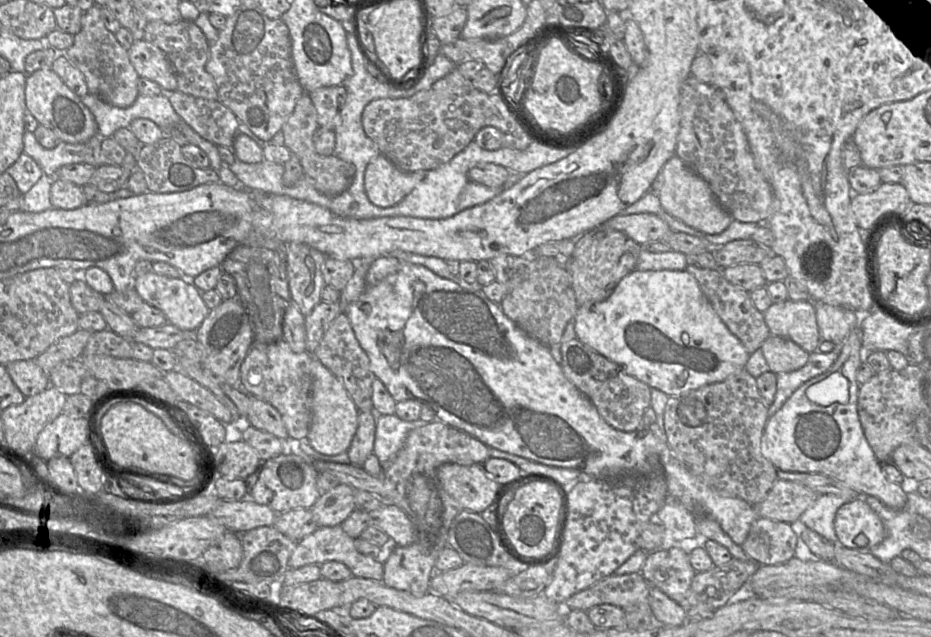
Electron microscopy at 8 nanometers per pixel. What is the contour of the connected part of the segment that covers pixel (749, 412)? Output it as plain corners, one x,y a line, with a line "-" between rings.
743,369
724,381
702,386
680,396
670,396
664,411
667,444
692,475
700,478
719,494
740,498
752,505
759,504
778,479
778,470
763,456
761,450
769,407
759,393
756,378

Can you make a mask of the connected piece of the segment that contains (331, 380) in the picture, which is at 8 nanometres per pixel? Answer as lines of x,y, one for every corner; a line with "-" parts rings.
317,358
312,359
312,420
307,434
308,443
325,455
347,451
358,426
358,409
344,385

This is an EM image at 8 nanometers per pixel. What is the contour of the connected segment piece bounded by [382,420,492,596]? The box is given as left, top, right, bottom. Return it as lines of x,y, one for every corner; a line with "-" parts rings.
440,420
426,423
425,425
417,427
408,433
403,447
397,453
394,460
391,462
390,466
387,469
383,470
382,477
385,481
394,484
394,505
396,505
400,509
402,509
405,512
405,514
408,516
408,518
411,520
411,522
413,523
413,525
417,531
417,538
412,544
410,544
408,546
396,546
391,551
387,560
383,564
384,565
384,575
383,575
382,581
386,586
410,592
411,594
413,594
415,596
423,596
430,591
430,580
431,580
431,577
435,573
435,562
436,562
440,552
448,545
448,532
449,532
449,528
450,528
450,525
451,525
453,519
462,510
460,505
448,493
446,493
445,490
443,489
443,487
442,487
442,485
437,477
437,468
444,463
456,463
456,464
460,464
460,465
483,464
489,458
492,458
489,455
490,448
492,448
492,447
486,446
484,443
482,443
481,441
479,441
475,437
469,435
468,433
466,433
462,430
456,429
452,426
449,426
449,425
441,422

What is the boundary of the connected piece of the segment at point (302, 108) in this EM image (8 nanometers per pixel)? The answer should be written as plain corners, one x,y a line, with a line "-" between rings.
304,93
296,102
292,114
281,128
284,136
284,145
298,157
303,168
303,177
306,177
320,193
334,197
350,187
356,168
352,163
346,162
333,154
322,156
316,152
313,144
313,134
317,128
316,108
309,94

